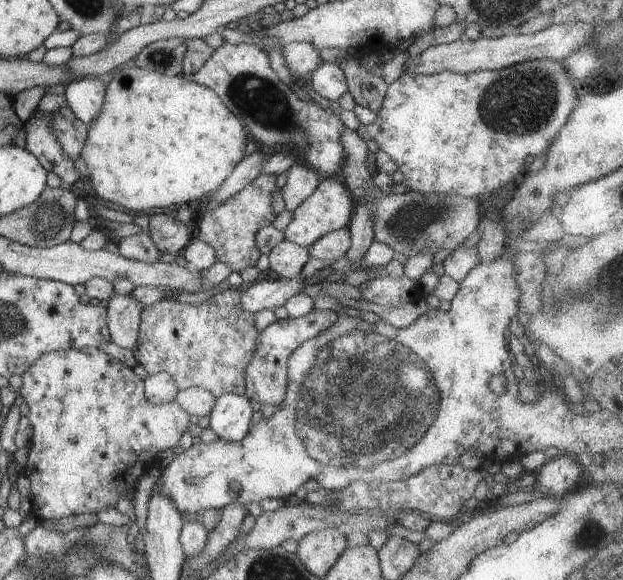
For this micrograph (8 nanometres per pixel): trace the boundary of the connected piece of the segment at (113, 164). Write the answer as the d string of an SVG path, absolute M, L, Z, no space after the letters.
M123 66L113 73L113 78L105 85L104 105L89 125L87 142L81 151L81 157L84 159L87 167L90 169L90 178L96 195L100 195L105 201L110 201L119 207L123 207L124 211L130 213L146 213L148 209L166 209L166 207L174 207L174 205L182 205L188 201L196 201L202 195L212 195L226 180L229 179L234 168L246 157L246 141L250 135L244 124L236 117L226 106L222 100L209 87L190 81L182 75L167 76L160 75L138 66Z

